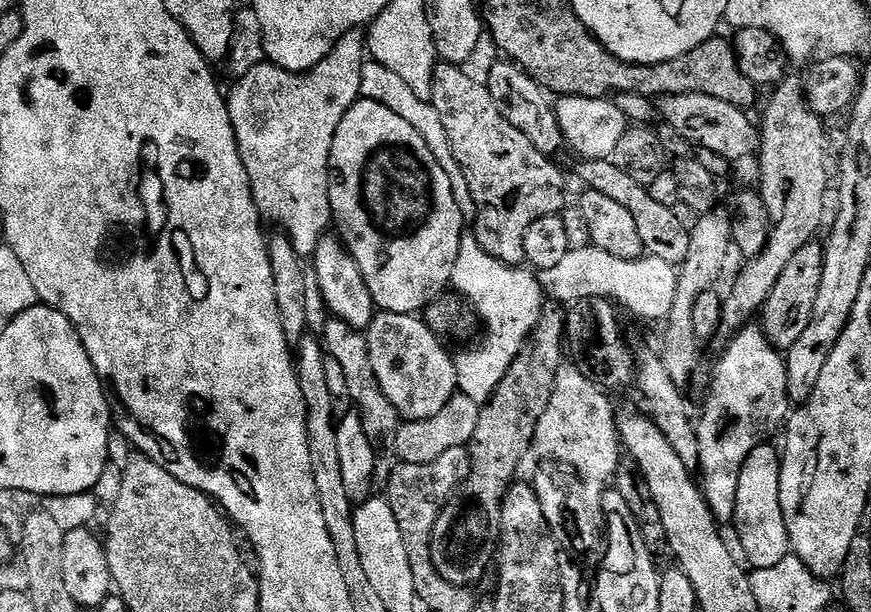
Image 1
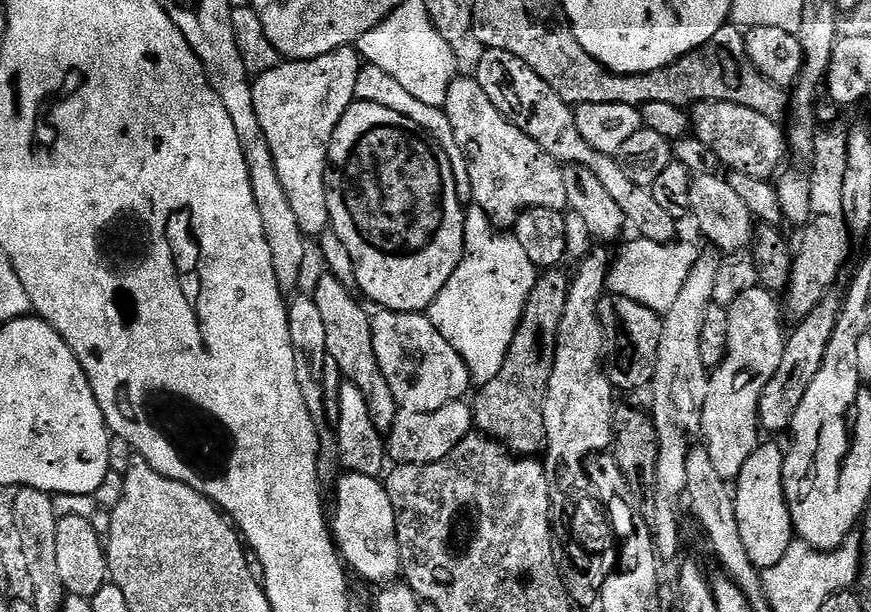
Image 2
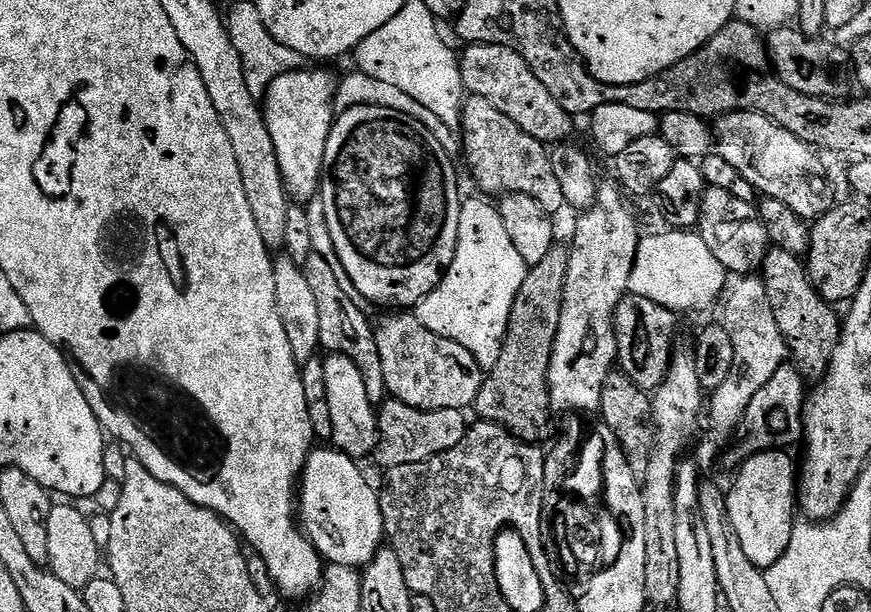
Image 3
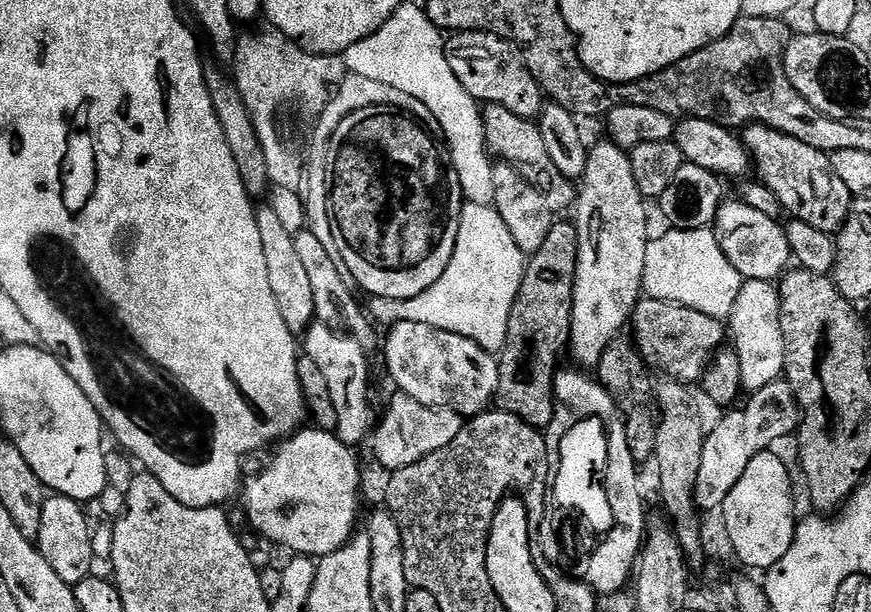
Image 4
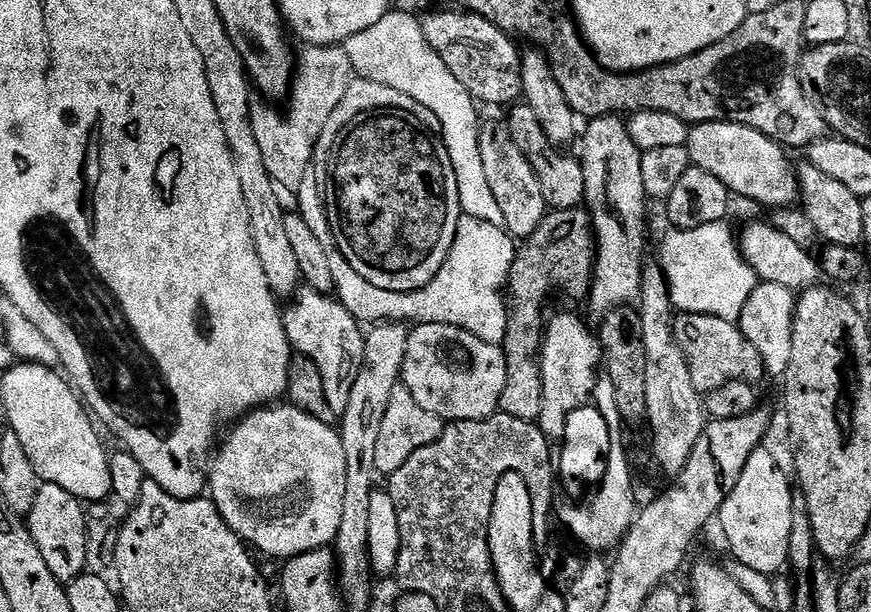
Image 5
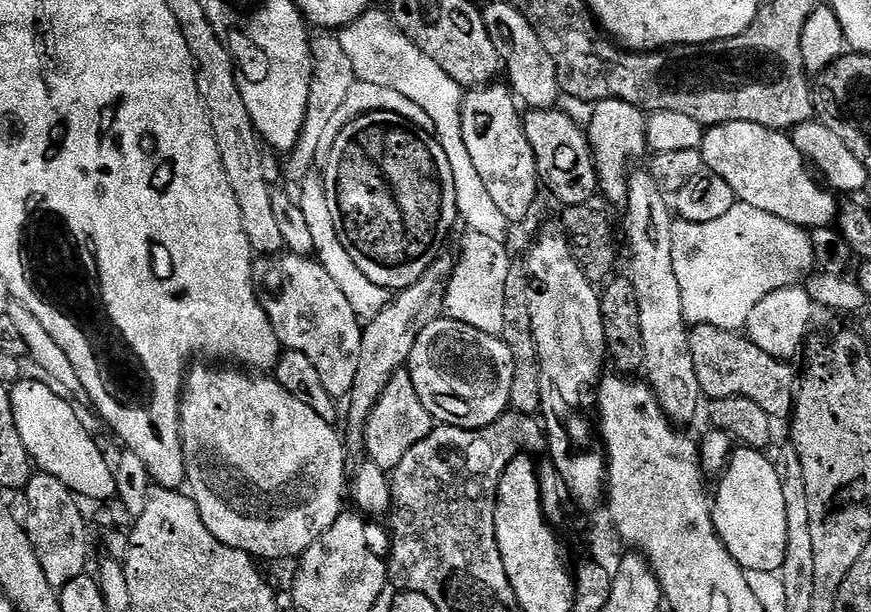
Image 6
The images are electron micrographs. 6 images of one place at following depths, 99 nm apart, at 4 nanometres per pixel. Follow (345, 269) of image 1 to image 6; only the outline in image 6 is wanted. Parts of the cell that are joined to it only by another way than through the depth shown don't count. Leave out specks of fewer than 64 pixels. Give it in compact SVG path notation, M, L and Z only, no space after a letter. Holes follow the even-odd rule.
M447 318L430 322L430 326L418 334L414 350L410 350L406 371L414 382L414 390L418 390L418 398L422 398L422 406L426 406L433 421L441 425L485 428L509 411L510 386L514 382L514 354L510 354L510 346L506 346L503 338L474 330L474 326L466 326L466 322Z

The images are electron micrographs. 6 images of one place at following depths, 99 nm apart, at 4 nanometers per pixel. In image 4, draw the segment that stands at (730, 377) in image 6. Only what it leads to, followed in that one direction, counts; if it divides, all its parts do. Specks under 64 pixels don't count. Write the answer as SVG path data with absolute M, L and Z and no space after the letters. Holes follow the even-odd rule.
M642 298L636 303L632 311L630 332L631 328L636 348L648 363L649 369L657 373L665 372L665 377L685 386L692 386L695 380L697 383L703 377L708 361L726 340L726 328L721 321L681 304L651 298Z

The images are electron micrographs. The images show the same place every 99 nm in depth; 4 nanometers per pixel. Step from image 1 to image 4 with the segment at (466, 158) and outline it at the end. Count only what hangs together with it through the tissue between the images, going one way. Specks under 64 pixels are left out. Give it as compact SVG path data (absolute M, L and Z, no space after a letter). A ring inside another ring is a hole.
M497 104L487 105L483 109L484 133L488 143L488 151L497 161L509 164L530 186L534 186L546 198L546 206L554 214L560 214L573 207L578 195L578 188L573 181L567 180L558 171L558 166L550 159L550 154L546 151L546 142L542 139L542 130L536 120L527 120L518 114L513 114L511 110L506 110L506 106Z

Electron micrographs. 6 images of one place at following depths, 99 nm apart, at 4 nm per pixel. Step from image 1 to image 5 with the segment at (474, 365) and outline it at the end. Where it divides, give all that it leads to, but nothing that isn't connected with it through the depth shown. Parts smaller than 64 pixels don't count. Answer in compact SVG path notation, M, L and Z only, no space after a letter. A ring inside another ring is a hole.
M311 166L306 170L302 186L298 189L299 215L310 225L310 231L316 235L318 242L326 246L326 263L330 265L330 275L334 277L334 295L355 320L364 326L377 324L445 324L458 326L478 338L482 342L503 345L508 325L508 306L506 289L508 275L516 257L517 241L509 236L504 228L494 226L490 222L482 222L482 218L470 218L461 215L458 230L454 238L454 246L450 246L450 254L446 262L442 262L442 270L424 288L416 292L395 292L382 290L382 286L374 286L374 282L366 282L350 262L336 247L336 239L330 226L326 192L320 189L322 178L318 170Z

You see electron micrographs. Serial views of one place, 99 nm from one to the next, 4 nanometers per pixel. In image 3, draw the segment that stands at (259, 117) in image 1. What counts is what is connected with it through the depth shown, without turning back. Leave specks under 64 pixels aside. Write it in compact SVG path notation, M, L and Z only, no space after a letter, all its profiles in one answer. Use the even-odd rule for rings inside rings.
M305 66L296 72L282 74L270 84L262 99L266 130L270 130L270 138L274 138L274 154L278 154L278 166L282 170L284 185L289 197L301 206L317 199L320 191L320 172L324 168L326 158L326 142L330 138L334 119L338 80L324 68L327 67Z

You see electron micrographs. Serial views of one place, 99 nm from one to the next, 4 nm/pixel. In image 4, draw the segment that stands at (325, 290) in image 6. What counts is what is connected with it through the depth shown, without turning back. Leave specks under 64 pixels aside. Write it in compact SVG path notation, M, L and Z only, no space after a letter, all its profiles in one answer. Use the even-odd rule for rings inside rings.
M316 322L302 336L303 355L314 358L318 362L318 370L326 377L326 382L330 382L330 399L334 402L334 410L338 413L338 426L334 435L339 440L349 446L357 446L369 439L374 428L374 416L372 420L372 404L368 401L368 360L369 353L362 350L362 346L353 336L345 334L343 331L328 328L325 324Z

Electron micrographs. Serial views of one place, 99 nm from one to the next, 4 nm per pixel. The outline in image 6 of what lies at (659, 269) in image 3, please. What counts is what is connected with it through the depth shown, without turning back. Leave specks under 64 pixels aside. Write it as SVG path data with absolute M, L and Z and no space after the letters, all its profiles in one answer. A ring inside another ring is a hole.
M739 202L715 222L695 224L677 219L672 237L674 275L678 277L678 290L682 290L684 318L692 326L709 324L740 332L747 325L750 310L766 294L799 285L817 263L805 229Z

